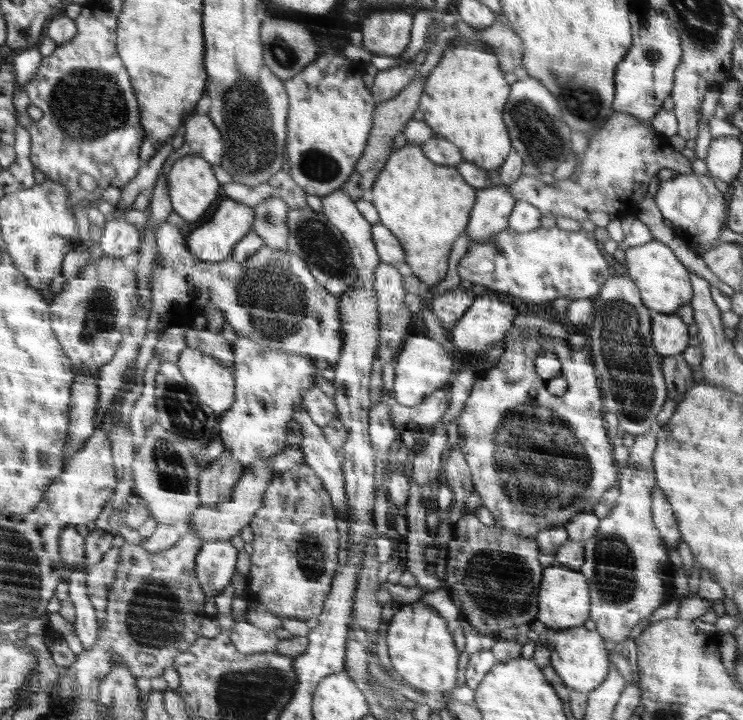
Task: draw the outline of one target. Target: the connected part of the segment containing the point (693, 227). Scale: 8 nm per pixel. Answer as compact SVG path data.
M692 172L662 181L658 185L655 203L663 218L672 222L673 230L688 246L692 243L702 244L701 255L722 243L720 232L727 227L727 206L724 194L716 188L710 176Z

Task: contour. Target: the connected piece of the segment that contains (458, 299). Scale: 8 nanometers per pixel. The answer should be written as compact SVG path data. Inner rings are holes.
M458 286L448 290L444 295L434 296L432 305L441 326L448 331L456 324L456 321L468 310L474 297L472 290Z

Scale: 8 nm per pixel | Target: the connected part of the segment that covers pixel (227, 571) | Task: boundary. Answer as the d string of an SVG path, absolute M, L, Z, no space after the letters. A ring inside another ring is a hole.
M218 540L202 544L197 554L197 578L206 597L217 596L230 584L238 550L230 541Z

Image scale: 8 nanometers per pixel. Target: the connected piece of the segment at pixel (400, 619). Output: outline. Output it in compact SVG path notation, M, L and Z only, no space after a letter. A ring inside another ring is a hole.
M420 601L400 606L388 624L386 642L393 670L414 688L428 694L455 688L458 650L446 630L446 620L434 608Z

